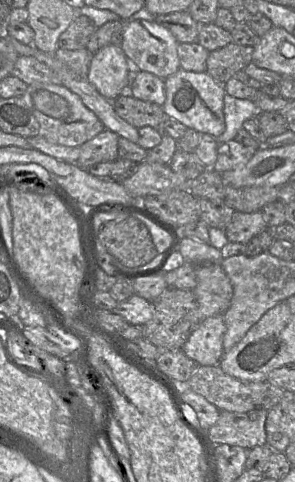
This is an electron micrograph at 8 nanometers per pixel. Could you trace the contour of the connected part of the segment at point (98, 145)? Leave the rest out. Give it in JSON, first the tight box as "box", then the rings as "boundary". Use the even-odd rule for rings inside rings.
{"box":[77,129,119,169],"boundary":[[[105,129],[91,140],[80,146],[77,165],[88,169],[101,162],[114,162],[118,157],[119,137]]]}

